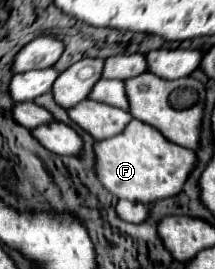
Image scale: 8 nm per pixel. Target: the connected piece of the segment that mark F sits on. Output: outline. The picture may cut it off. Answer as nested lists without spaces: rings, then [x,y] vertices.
[[[136,118],[126,126],[122,134],[96,142],[94,152],[98,180],[120,200],[136,200],[144,204],[180,194],[198,162],[194,150],[170,144],[162,132],[150,128],[150,124],[142,124]]]

